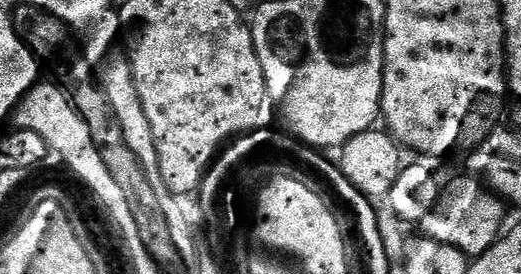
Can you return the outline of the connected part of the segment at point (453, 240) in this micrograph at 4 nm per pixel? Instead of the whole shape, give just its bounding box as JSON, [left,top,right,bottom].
[420,179,503,257]

